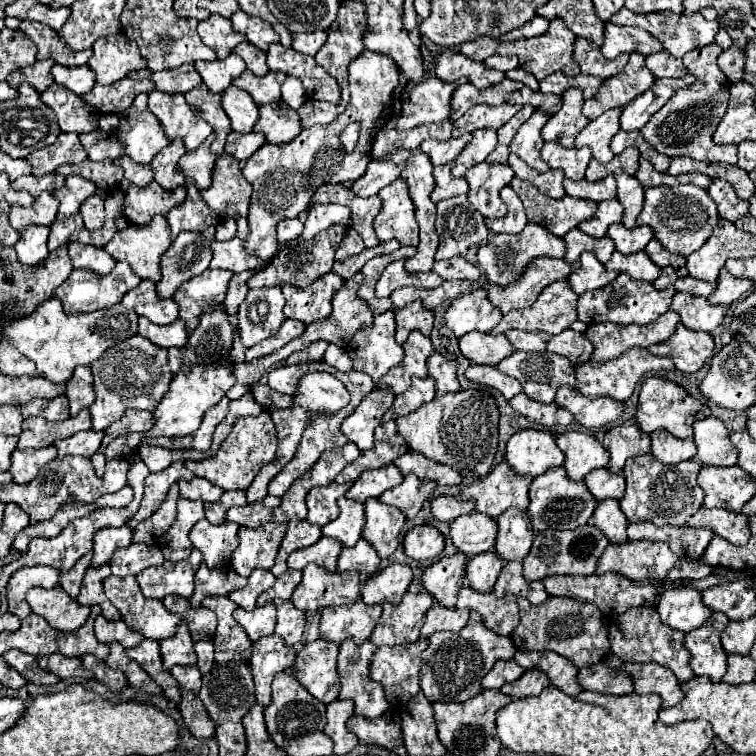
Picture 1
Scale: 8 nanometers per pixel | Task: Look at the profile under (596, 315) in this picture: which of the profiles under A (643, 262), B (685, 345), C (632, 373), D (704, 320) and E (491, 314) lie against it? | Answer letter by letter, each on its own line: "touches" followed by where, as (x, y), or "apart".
A: touches (634, 278)
B: apart
C: apart
D: touches (671, 300)
E: apart

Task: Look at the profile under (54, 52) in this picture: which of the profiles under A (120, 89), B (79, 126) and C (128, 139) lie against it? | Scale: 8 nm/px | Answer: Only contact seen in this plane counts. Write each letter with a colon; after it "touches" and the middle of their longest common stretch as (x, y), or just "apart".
A: apart
B: apart
C: apart

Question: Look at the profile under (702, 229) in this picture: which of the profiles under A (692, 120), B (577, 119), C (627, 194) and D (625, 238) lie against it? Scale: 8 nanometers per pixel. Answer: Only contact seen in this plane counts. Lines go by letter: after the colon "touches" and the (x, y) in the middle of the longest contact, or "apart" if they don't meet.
A: apart
B: apart
C: touches (642, 208)
D: touches (648, 226)

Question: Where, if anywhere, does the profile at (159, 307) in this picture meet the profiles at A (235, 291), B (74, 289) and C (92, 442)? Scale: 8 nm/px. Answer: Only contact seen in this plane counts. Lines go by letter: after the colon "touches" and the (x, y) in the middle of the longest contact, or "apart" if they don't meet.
A: apart
B: touches (129, 290)
C: apart

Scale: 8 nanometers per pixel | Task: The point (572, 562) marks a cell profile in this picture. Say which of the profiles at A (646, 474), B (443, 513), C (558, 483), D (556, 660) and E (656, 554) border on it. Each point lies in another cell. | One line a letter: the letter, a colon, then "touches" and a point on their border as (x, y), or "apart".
A: apart
B: apart
C: touches (564, 529)
D: apart
E: touches (599, 557)

